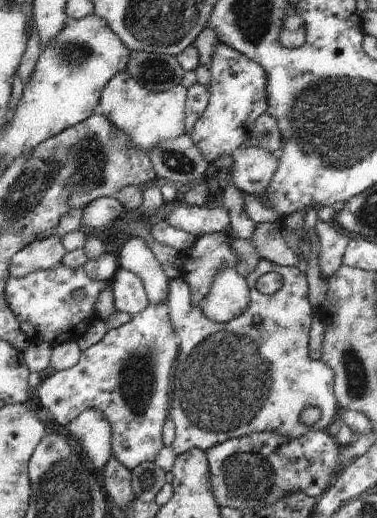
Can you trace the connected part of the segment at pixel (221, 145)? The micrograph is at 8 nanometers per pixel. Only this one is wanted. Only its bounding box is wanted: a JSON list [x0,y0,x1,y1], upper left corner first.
[188,43,268,164]

